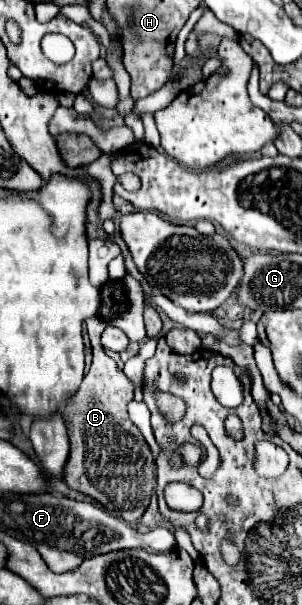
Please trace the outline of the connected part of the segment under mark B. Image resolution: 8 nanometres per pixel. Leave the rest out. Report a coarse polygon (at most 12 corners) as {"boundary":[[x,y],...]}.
{"boundary":[[100,288],[94,360],[64,408],[64,480],[130,522],[154,494],[154,456],[128,418],[134,386],[100,344],[130,308]]}

